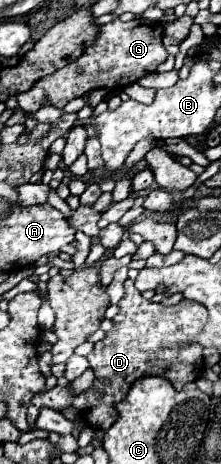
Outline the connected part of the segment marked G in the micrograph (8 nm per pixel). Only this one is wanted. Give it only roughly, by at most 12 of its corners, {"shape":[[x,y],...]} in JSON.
{"shape":[[100,26],[76,62],[16,96],[38,112],[90,90],[124,88],[168,58],[164,26]]}

